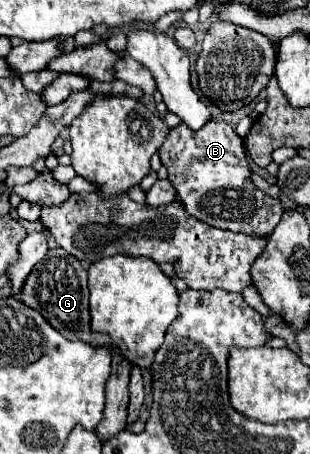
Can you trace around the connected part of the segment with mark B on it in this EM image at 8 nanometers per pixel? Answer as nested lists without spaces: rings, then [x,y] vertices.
[[[210,119],[202,129],[192,131],[184,123],[174,127],[160,147],[160,159],[168,169],[168,179],[178,191],[188,213],[212,227],[266,235],[278,225],[282,205],[252,183],[252,169],[246,159],[242,137],[224,121]]]

